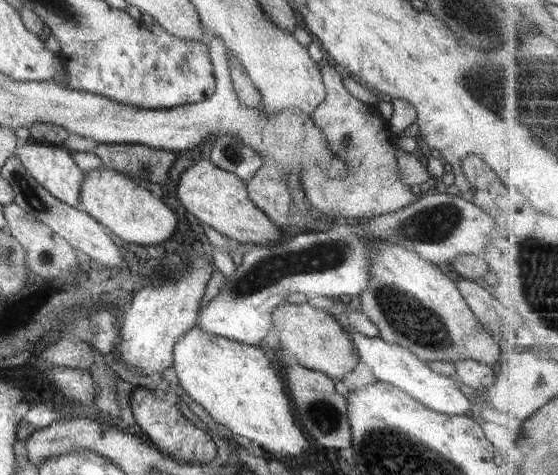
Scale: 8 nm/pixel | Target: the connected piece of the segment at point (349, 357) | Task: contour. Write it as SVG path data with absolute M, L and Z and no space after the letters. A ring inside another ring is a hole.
M285 301L272 312L272 328L277 331L279 347L290 356L297 357L299 365L318 371L331 379L340 380L345 373L353 371L359 363L359 354L352 338L346 332L341 321L337 321L329 312L315 309L307 302L293 304Z

